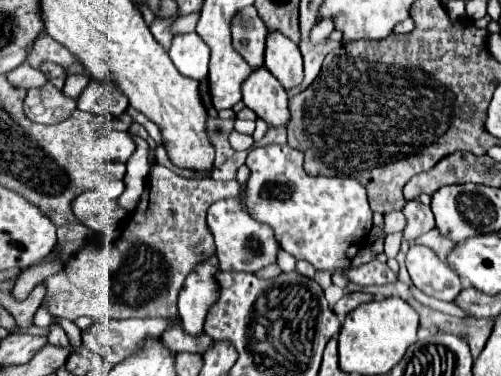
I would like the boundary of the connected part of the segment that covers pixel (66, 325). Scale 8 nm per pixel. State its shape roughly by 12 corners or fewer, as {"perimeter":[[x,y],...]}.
{"perimeter":[[54,318],[70,339],[74,352],[79,352],[81,330],[64,318]]}

